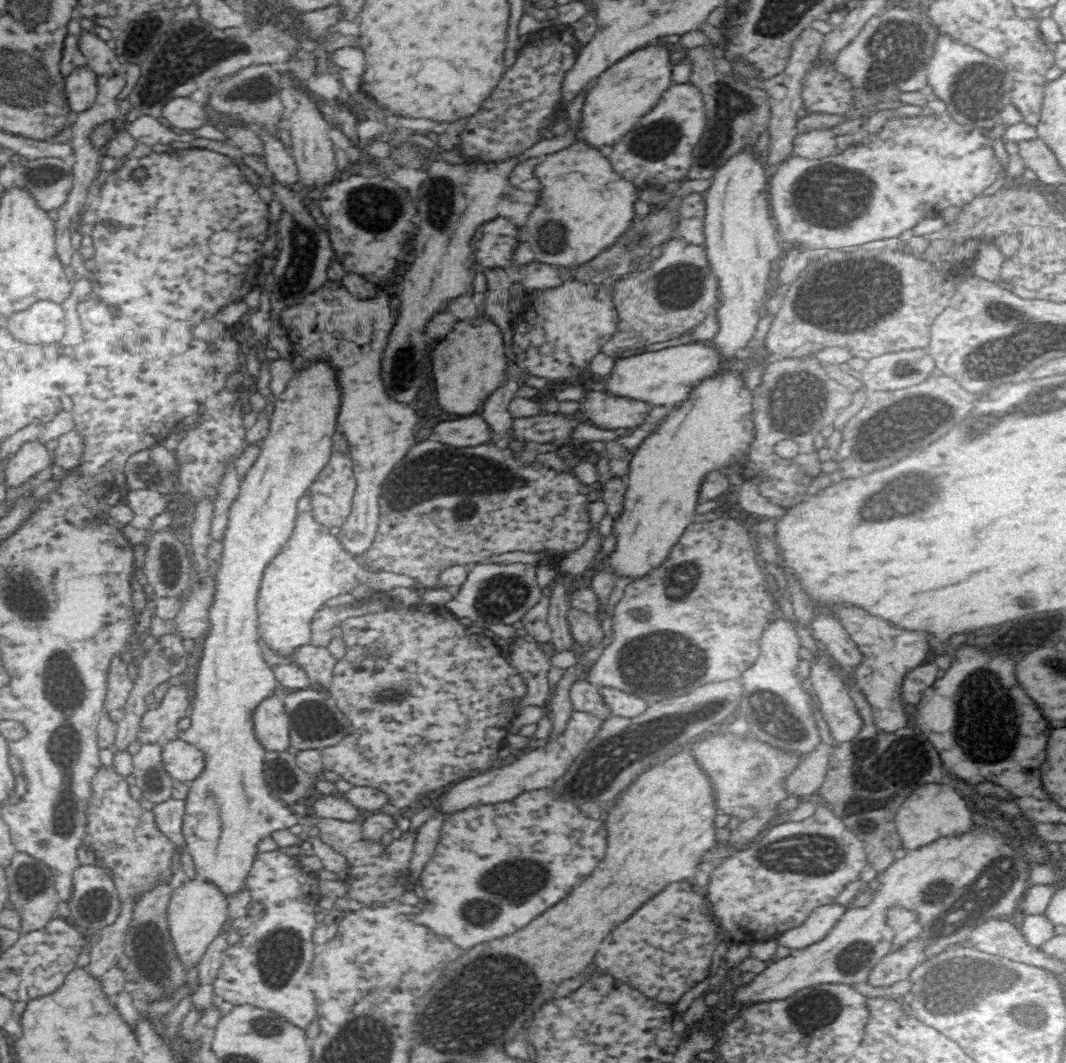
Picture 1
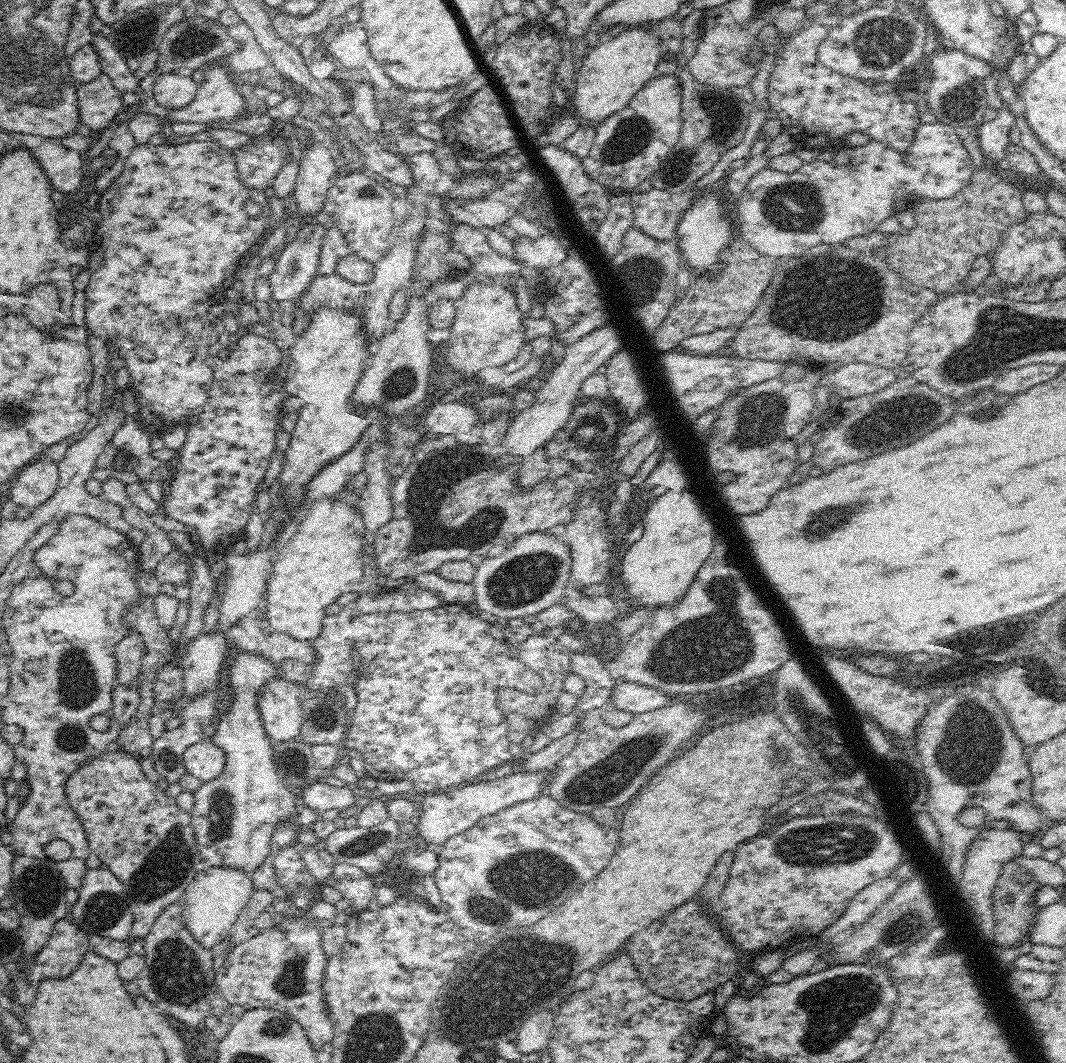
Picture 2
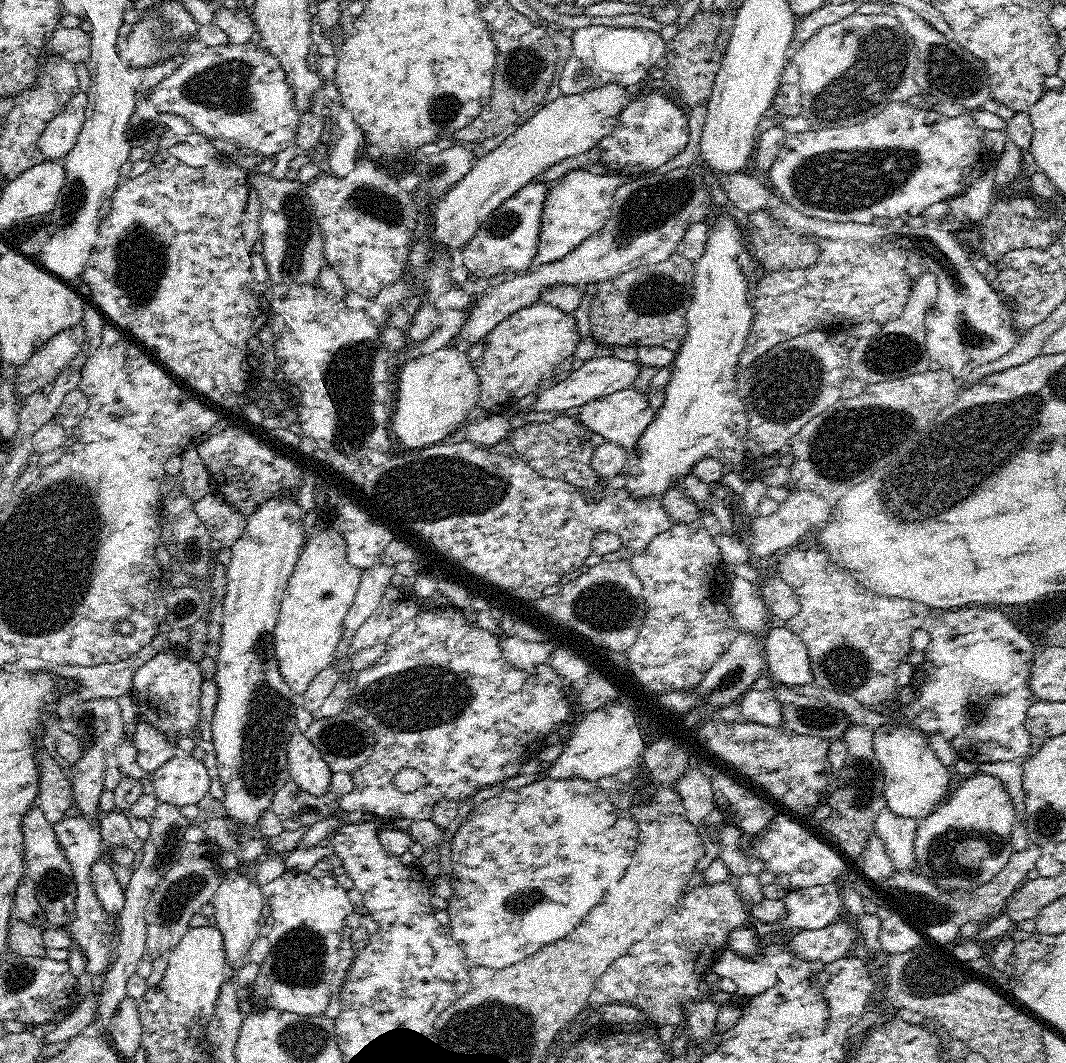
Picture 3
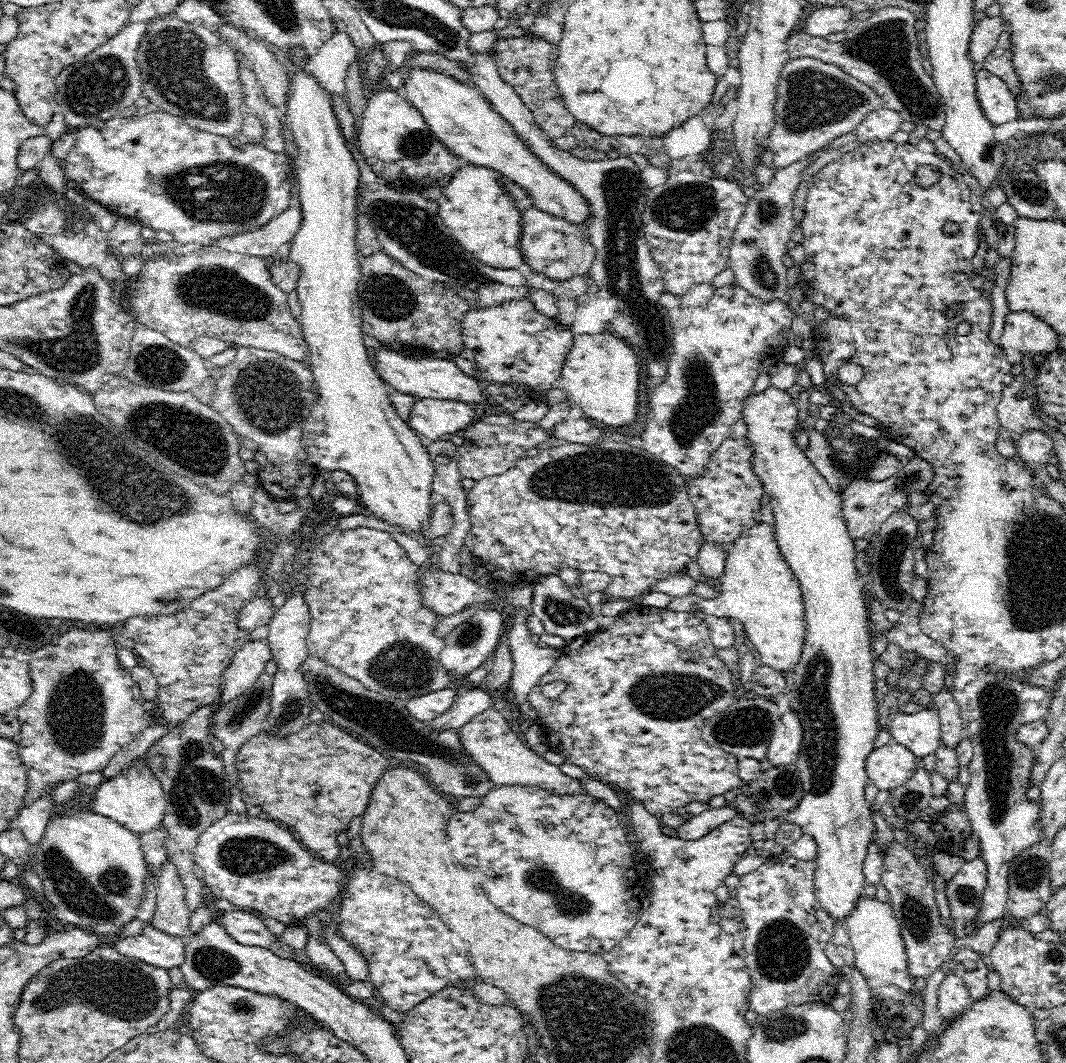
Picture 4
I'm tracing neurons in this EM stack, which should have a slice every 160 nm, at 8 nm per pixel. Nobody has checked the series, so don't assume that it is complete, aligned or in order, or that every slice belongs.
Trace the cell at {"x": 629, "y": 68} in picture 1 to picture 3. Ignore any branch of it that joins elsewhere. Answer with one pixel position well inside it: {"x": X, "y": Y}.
{"x": 569, "y": 125}

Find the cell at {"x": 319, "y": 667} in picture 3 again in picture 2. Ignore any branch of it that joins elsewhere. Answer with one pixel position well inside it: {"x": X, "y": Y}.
{"x": 327, "y": 558}

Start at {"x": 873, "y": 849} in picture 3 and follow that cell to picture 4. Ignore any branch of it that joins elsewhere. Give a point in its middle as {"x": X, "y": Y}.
{"x": 171, "y": 916}

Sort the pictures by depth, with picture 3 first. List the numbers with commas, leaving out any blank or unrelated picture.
3, 4, 1, 2

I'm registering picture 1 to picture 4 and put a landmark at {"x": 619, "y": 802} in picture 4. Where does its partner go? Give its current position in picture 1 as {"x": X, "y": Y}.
{"x": 446, "y": 802}

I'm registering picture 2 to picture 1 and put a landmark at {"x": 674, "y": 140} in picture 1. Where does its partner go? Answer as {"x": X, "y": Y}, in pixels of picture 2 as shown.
{"x": 644, "y": 146}

